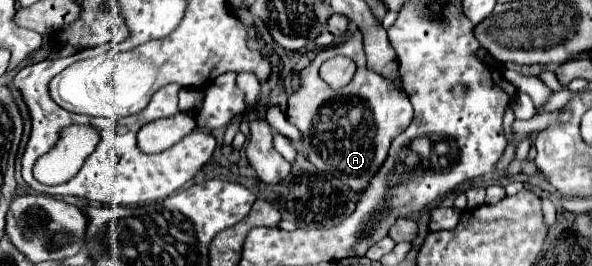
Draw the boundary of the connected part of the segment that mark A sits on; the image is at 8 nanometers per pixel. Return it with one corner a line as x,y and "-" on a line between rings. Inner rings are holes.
359,29
343,45
319,51
311,65
301,69
299,83
299,89
289,95
287,121
301,131
303,149
309,161
323,173
327,173
329,167
331,175
345,181
351,189
365,189
369,177
377,171
377,165
385,161
393,137
403,133
413,119
413,107
403,83
399,79
387,79
377,71
373,73
373,69
367,67
363,33
-
335,55
345,55
357,65
353,81
341,89
331,89
319,75
319,67

